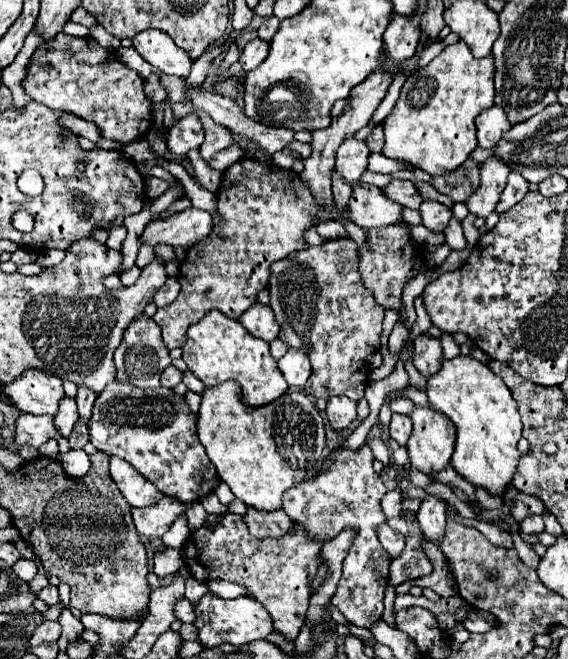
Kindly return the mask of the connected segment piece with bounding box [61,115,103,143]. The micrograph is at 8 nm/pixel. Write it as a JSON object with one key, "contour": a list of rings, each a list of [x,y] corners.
{"contour":[[[63,115],[63,117],[61,117],[61,123],[63,123],[65,127],[71,127],[71,131],[75,131],[77,135],[81,135],[81,137],[93,141],[93,143],[97,143],[97,141],[103,139],[103,137],[101,137],[101,131],[99,131],[99,127],[97,127],[95,123],[83,121],[83,119],[75,117],[75,115]]]}

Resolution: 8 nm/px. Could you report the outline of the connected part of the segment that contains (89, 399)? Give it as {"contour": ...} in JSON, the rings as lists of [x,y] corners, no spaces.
{"contour":[[[79,387],[79,391],[77,391],[77,399],[75,399],[75,401],[77,401],[77,407],[79,407],[79,417],[81,417],[81,421],[89,421],[95,397],[97,397],[97,395],[91,393],[91,389]]]}

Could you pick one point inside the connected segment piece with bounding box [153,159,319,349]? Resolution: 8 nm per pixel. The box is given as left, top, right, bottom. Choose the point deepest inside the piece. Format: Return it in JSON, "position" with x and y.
{"position":[265,209]}

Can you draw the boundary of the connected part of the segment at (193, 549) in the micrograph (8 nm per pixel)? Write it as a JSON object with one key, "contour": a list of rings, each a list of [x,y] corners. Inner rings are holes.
{"contour":[[[227,513],[221,517],[219,525],[209,531],[205,527],[195,529],[185,543],[183,559],[189,567],[191,575],[199,581],[225,579],[249,589],[249,595],[255,597],[269,611],[273,625],[287,639],[295,639],[303,625],[303,617],[311,597],[311,575],[315,575],[321,565],[321,549],[325,541],[319,537],[307,535],[307,527],[303,523],[293,523],[289,535],[279,539],[255,539],[249,535],[239,515]]]}

